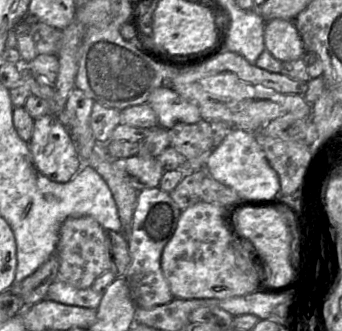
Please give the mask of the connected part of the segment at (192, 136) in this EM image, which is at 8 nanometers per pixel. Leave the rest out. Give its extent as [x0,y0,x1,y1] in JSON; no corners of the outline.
[169,120,213,160]

